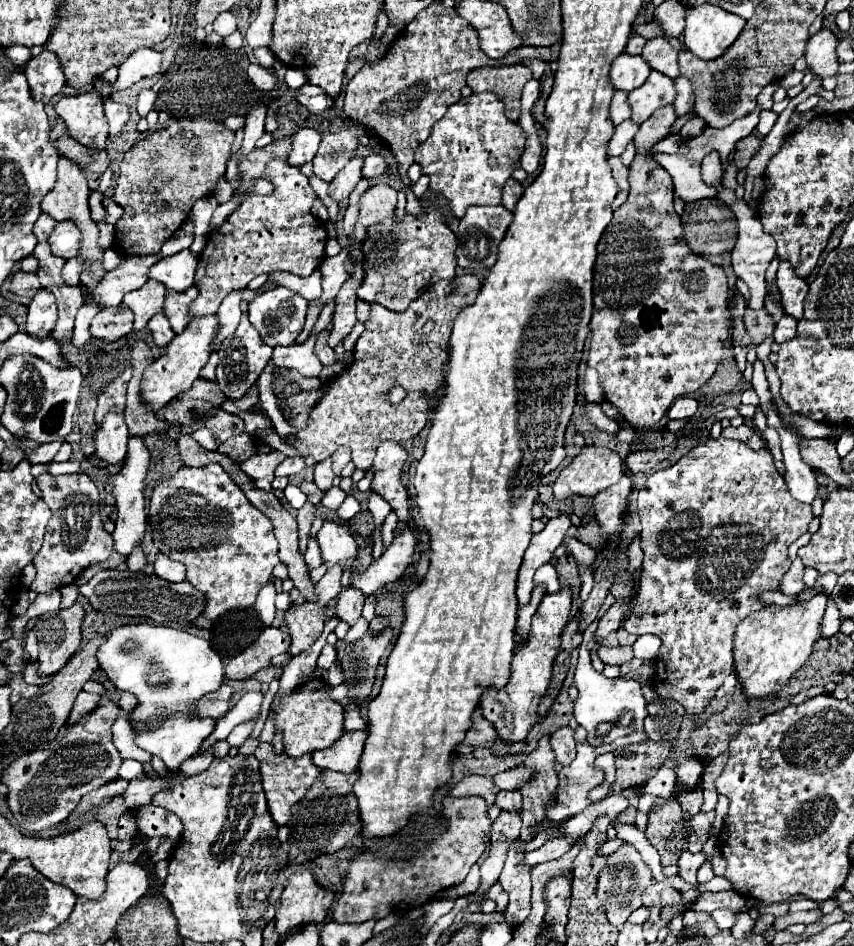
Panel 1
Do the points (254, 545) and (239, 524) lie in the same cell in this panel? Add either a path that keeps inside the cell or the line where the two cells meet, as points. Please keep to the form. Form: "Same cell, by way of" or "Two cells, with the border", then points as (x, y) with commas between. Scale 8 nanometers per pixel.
Same cell, by way of (243, 538)

